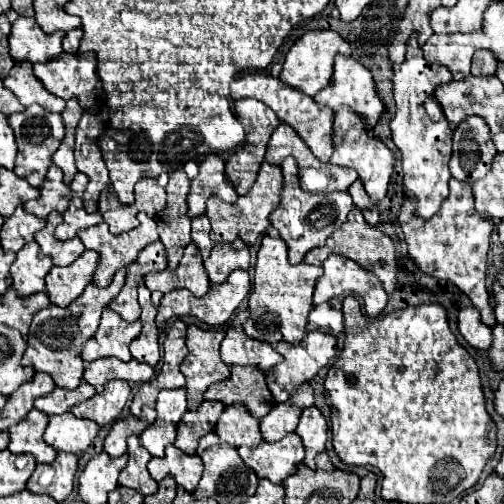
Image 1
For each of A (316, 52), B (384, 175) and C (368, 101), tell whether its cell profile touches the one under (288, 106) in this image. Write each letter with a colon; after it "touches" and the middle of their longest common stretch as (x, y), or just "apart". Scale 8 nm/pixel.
A: touches (293, 89)
B: touches (331, 137)
C: touches (321, 106)

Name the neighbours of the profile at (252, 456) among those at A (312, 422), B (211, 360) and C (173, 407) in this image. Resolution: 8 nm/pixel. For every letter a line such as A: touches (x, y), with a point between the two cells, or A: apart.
A: touches (302, 445)
B: apart
C: apart

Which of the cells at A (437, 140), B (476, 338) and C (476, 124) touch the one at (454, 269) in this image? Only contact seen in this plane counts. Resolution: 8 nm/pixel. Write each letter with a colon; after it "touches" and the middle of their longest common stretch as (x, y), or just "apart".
A: touches (438, 207)
B: touches (479, 317)
C: touches (461, 180)

